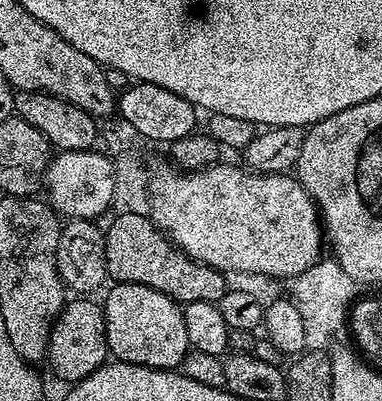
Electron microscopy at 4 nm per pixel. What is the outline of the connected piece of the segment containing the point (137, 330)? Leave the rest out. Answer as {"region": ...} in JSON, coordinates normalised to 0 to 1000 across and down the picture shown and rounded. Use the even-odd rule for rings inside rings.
{"region":[[[304,706],[291,716],[283,743],[267,751],[285,883],[343,910],[469,923],[497,868],[479,768],[453,741],[380,711]]]}

